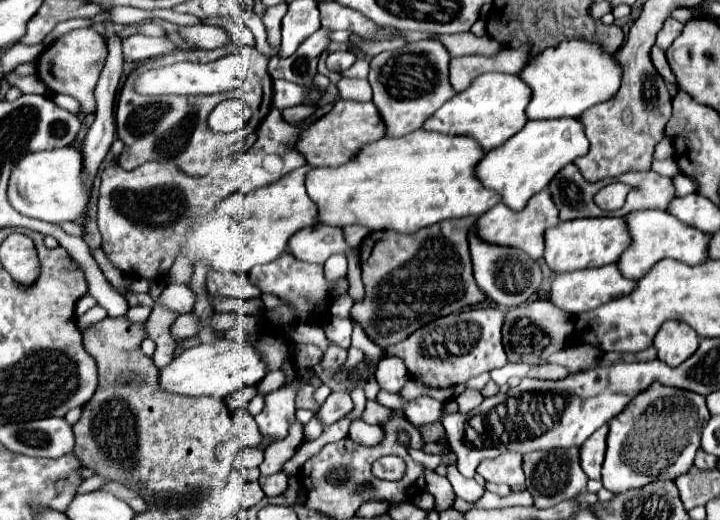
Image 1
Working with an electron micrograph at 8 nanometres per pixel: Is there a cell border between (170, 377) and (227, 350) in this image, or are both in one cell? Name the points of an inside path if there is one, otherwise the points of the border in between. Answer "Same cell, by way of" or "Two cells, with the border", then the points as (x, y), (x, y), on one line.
Same cell, by way of (201, 365)

